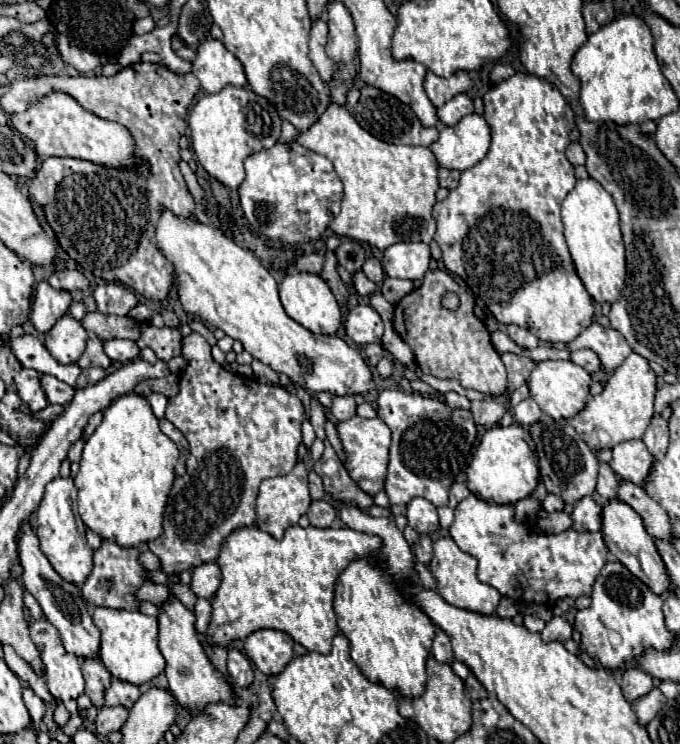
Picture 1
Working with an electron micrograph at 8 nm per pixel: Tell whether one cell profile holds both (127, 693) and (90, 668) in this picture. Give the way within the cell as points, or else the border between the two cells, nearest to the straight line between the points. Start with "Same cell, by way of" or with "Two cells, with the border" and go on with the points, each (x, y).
Two cells, with the border (105, 705), (105, 693), (106, 690), (108, 690), (108, 688), (111, 686), (111, 679), (113, 677)

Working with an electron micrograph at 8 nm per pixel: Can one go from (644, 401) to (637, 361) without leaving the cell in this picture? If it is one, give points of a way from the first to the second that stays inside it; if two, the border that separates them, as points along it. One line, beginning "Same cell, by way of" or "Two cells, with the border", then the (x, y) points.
Same cell, by way of (641, 401)

